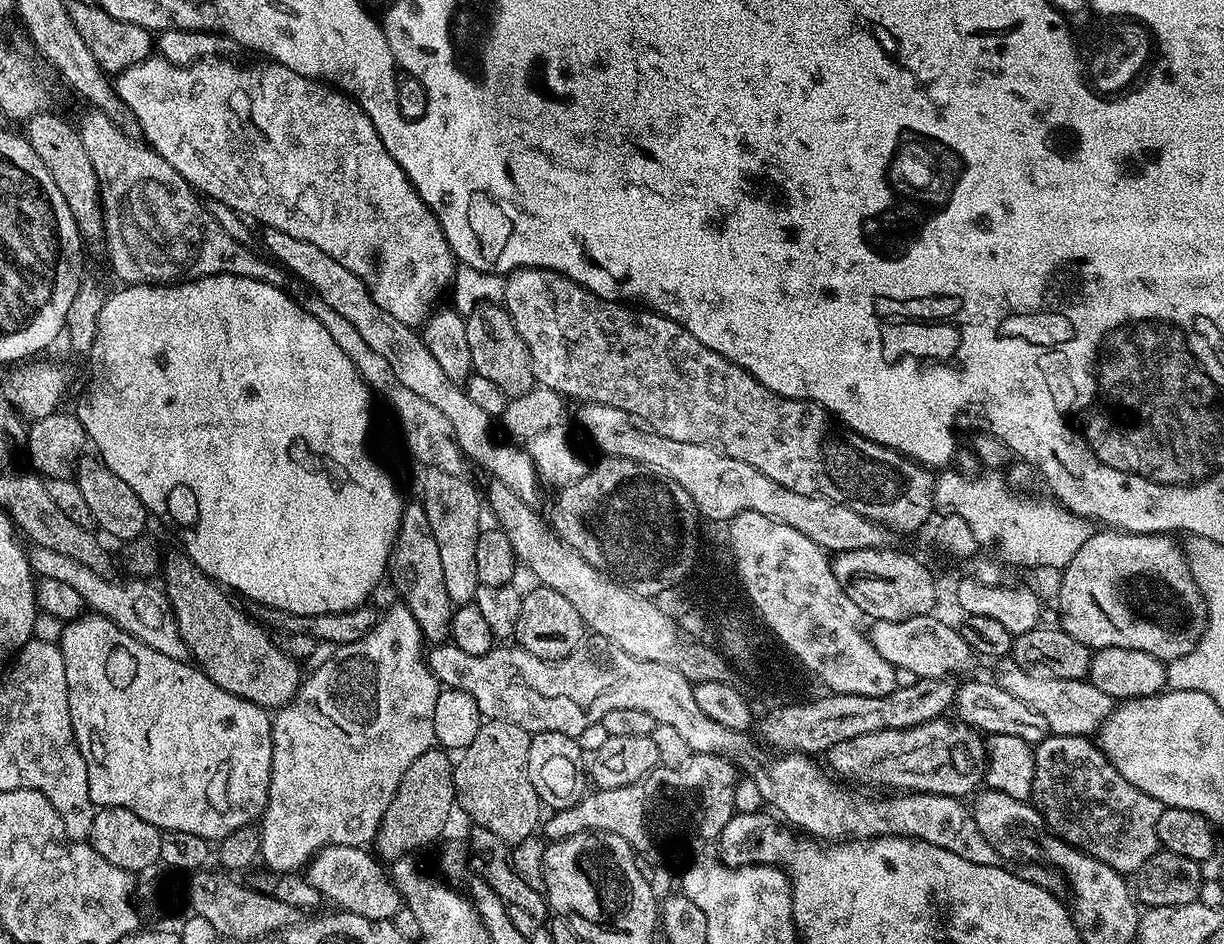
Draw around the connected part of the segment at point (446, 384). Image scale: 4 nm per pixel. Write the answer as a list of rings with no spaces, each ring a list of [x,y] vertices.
[[[264,228],[262,234],[264,234],[265,250],[273,256],[271,259],[285,273],[286,271],[293,272],[306,287],[312,288],[308,289],[311,295],[322,298],[322,302],[326,302],[330,310],[342,314],[342,318],[346,318],[346,322],[350,322],[354,330],[358,330],[359,336],[366,341],[370,350],[381,355],[389,363],[390,370],[402,386],[408,387],[414,394],[421,395],[426,402],[432,403],[433,407],[437,407],[449,419],[460,452],[469,463],[486,470],[490,473],[488,475],[491,479],[502,482],[522,502],[531,505],[537,503],[536,499],[540,496],[542,481],[536,475],[536,467],[527,451],[523,447],[506,442],[503,442],[504,444],[490,442],[492,418],[471,402],[463,387],[449,381],[442,371],[442,366],[438,365],[434,356],[430,354],[430,350],[427,350],[417,331],[398,322],[394,314],[386,314],[386,310],[382,310],[382,306],[374,302],[367,284],[358,279],[350,270],[346,270],[341,260],[330,258],[326,250],[318,250],[318,246],[310,242],[290,238],[290,234],[282,234],[282,230]]]

